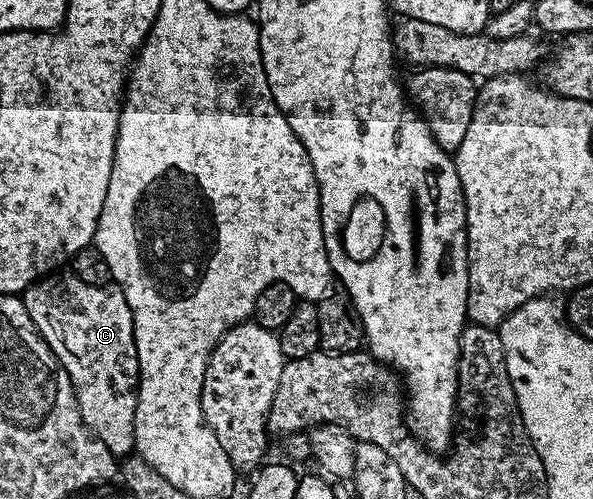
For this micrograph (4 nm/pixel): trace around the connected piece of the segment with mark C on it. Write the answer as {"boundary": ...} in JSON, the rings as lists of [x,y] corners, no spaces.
{"boundary":[[[51,274],[38,279],[21,293],[24,306],[32,318],[32,322],[38,327],[38,332],[46,339],[46,344],[53,350],[55,358],[62,369],[68,374],[68,378],[74,387],[74,397],[78,400],[78,409],[82,415],[82,421],[90,427],[95,436],[99,436],[108,446],[108,450],[113,452],[115,457],[125,458],[135,451],[134,447],[134,415],[138,410],[138,359],[136,358],[136,338],[134,337],[134,323],[132,322],[132,310],[124,298],[121,288],[117,286],[94,286],[82,282],[80,278],[73,274],[58,276],[62,274]]]}

